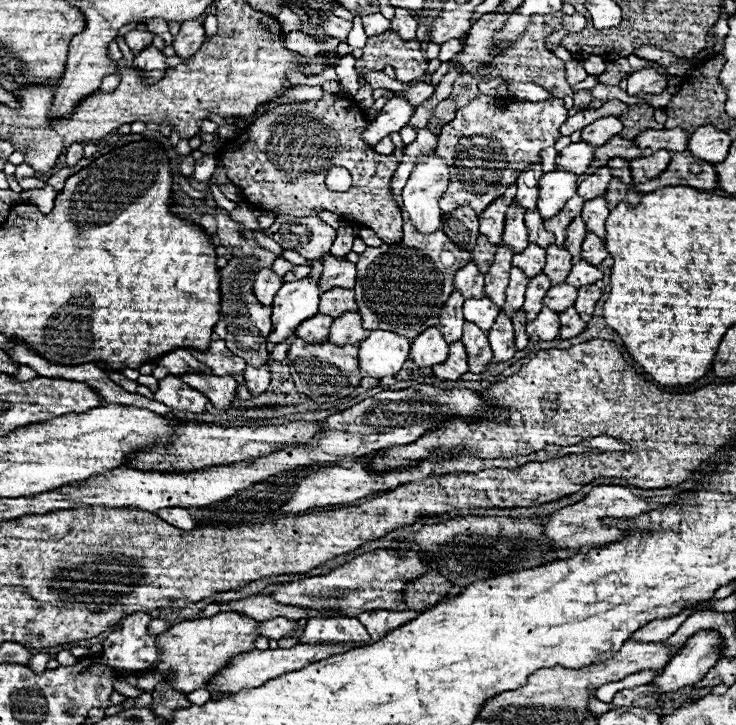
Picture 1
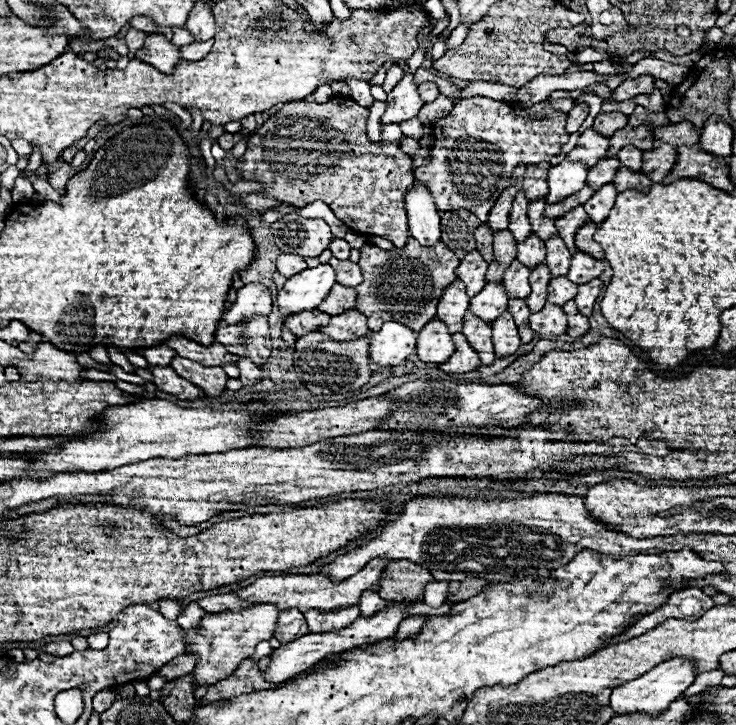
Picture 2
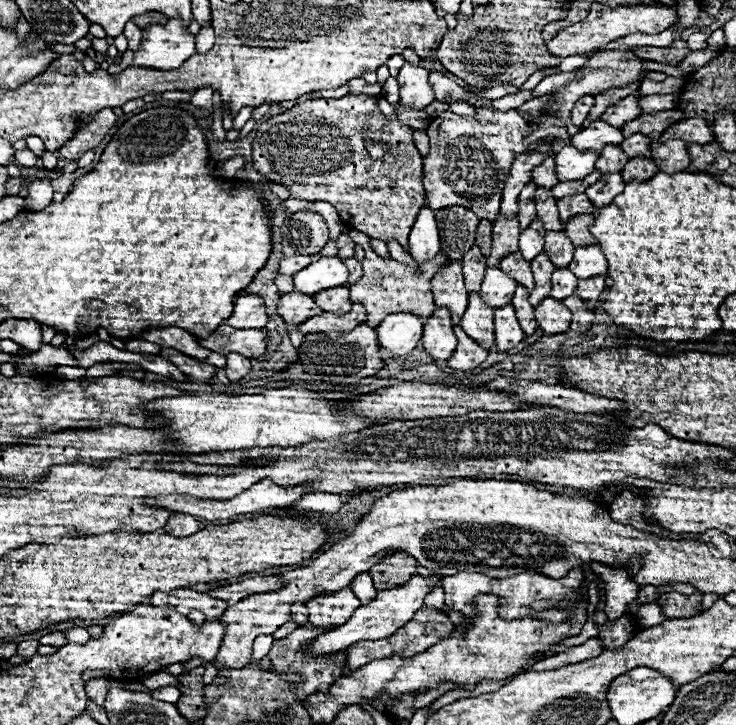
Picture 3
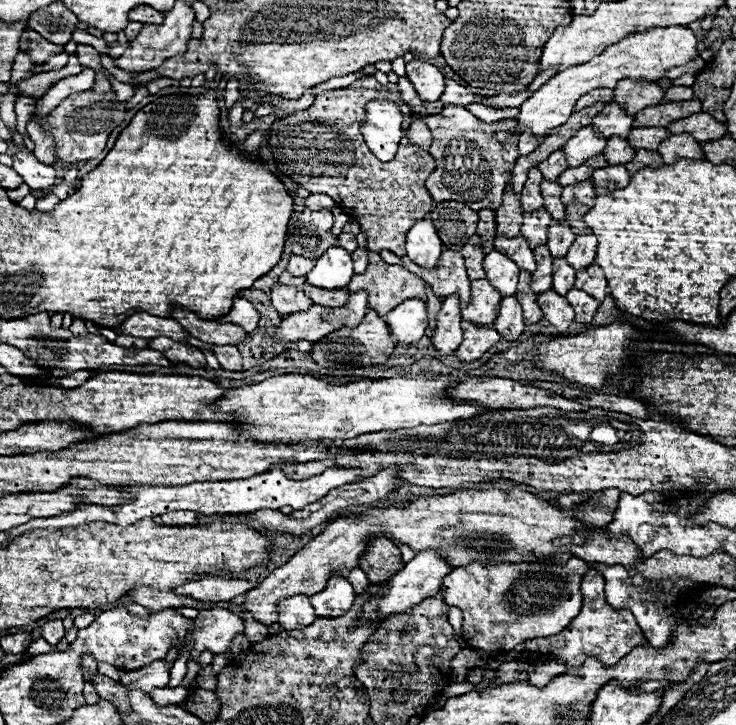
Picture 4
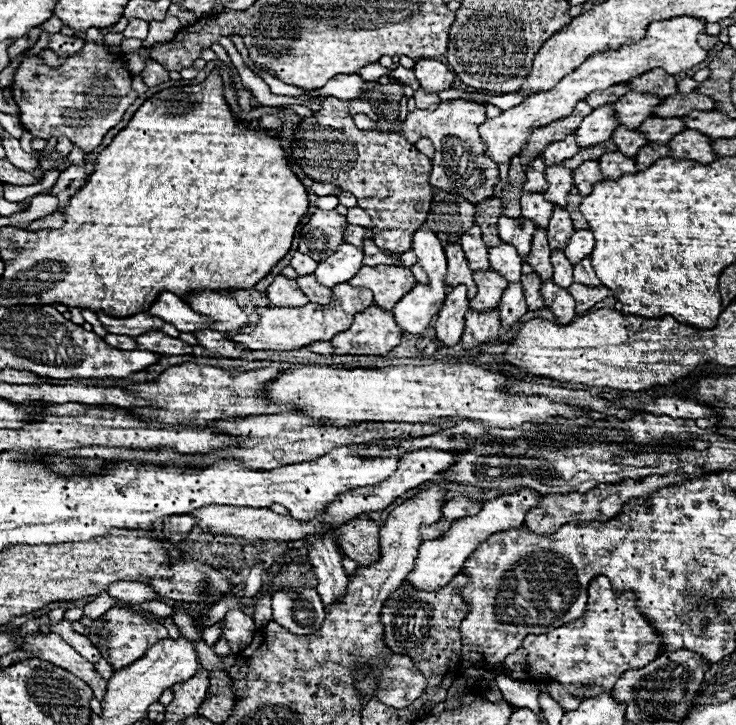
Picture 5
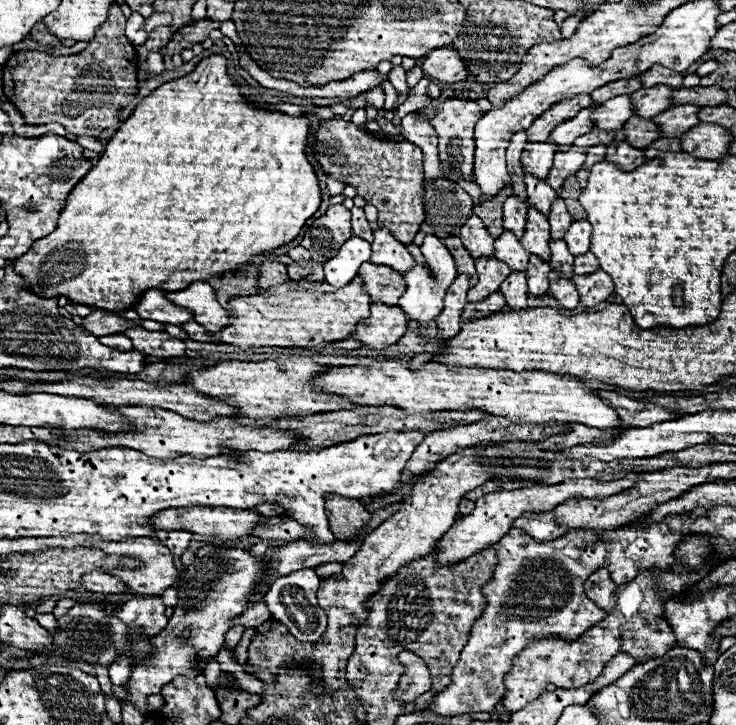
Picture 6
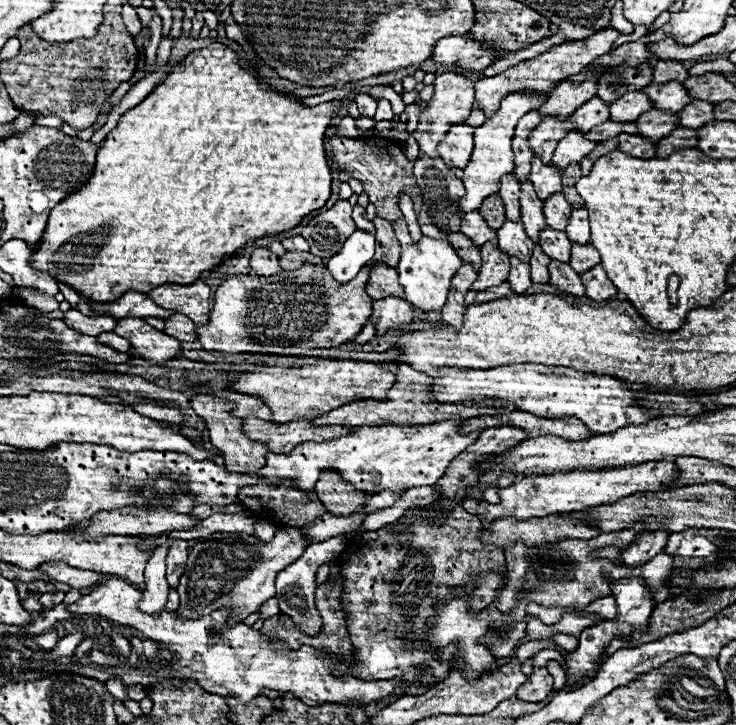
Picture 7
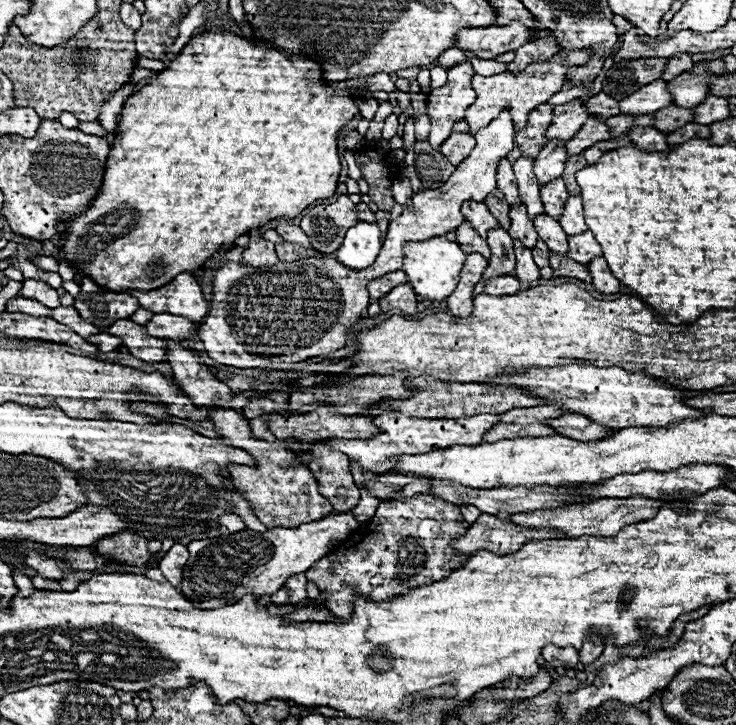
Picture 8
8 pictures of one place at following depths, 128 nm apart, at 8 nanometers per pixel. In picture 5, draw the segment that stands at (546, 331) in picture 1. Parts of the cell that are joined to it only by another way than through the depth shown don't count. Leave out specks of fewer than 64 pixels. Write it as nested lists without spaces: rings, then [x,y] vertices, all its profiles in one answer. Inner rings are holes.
[[[544,282],[540,292],[544,298],[544,306],[556,316],[558,324],[566,326],[574,320],[574,298],[568,294],[568,290],[558,288],[554,282]]]

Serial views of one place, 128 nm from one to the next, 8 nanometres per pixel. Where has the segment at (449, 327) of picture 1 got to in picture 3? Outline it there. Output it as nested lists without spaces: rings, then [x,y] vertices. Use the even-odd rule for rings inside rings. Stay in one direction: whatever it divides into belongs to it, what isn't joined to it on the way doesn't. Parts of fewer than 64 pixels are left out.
[[[452,262],[450,266],[442,268],[440,274],[432,280],[432,294],[438,308],[448,308],[452,324],[458,326],[462,320],[462,314],[468,306],[468,292],[464,288],[462,268],[460,262]]]

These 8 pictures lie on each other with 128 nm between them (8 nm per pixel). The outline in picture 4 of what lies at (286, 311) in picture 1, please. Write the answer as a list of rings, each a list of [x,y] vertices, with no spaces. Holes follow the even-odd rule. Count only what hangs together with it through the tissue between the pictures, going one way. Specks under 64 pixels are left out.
[[[332,246],[328,248],[314,264],[314,268],[306,274],[306,282],[316,288],[346,288],[352,276],[352,260],[344,248]]]

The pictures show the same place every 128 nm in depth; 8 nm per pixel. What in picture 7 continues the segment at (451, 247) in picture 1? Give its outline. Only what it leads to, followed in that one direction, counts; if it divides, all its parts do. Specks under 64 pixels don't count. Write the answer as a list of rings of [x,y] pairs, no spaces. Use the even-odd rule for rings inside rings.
[[[372,262],[370,278],[366,284],[366,292],[372,300],[382,300],[386,296],[402,298],[402,286],[398,284],[398,272],[394,268],[388,268],[386,264]]]

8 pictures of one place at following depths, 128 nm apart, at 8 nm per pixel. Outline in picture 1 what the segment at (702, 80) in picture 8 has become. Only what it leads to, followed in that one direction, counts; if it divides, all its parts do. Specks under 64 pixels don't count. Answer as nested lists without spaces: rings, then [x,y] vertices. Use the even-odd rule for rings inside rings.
[[[586,142],[570,144],[562,152],[558,152],[556,168],[562,168],[562,170],[574,172],[574,174],[582,174],[582,172],[586,172],[586,168],[592,160],[592,154],[594,154],[594,148]]]

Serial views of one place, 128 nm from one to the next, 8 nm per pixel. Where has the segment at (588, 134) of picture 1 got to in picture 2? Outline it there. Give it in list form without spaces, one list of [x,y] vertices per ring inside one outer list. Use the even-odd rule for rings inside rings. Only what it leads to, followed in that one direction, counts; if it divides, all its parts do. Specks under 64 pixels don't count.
[[[610,112],[610,114],[598,114],[594,120],[594,130],[600,132],[602,136],[610,138],[618,128],[624,128],[628,124],[628,116],[620,112]]]

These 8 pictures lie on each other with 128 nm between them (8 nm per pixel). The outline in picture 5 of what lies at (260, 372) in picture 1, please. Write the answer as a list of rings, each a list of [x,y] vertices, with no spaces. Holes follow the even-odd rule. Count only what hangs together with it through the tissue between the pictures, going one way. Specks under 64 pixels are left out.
[[[206,330],[206,332],[194,332],[194,334],[200,340],[200,344],[208,348],[216,358],[240,358],[238,346],[232,340],[228,340],[224,332]]]

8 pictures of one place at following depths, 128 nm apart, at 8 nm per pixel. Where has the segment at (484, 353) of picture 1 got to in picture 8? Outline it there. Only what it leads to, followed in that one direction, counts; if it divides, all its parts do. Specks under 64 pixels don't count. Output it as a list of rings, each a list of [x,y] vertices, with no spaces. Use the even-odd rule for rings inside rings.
[[[496,228],[488,232],[488,246],[492,250],[492,256],[488,260],[488,268],[482,274],[482,280],[492,280],[494,276],[506,276],[514,272],[514,242],[508,236],[506,230]]]

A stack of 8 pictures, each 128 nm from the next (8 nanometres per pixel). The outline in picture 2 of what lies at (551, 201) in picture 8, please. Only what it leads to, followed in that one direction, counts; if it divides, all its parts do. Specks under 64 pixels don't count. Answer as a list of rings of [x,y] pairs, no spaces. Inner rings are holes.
[[[554,238],[554,240],[546,240],[546,264],[550,268],[550,274],[552,278],[558,278],[558,276],[566,276],[566,272],[570,270],[570,252],[564,244],[562,238]]]

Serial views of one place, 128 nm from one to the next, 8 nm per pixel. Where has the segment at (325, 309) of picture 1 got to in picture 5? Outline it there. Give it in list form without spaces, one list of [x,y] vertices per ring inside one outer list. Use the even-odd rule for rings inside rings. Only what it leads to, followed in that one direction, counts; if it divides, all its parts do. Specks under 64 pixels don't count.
[[[312,274],[300,276],[300,278],[298,278],[298,286],[302,288],[302,292],[306,292],[308,300],[314,302],[314,304],[330,304],[330,300],[332,300],[332,290],[320,286],[320,284],[314,280]]]

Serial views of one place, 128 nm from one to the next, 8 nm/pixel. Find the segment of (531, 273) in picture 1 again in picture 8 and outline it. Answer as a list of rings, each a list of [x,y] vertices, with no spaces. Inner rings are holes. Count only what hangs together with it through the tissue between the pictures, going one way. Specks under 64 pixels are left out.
[[[548,142],[542,146],[538,156],[534,158],[534,172],[540,182],[540,186],[556,180],[562,176],[564,164],[566,164],[566,150],[562,148],[564,142]]]

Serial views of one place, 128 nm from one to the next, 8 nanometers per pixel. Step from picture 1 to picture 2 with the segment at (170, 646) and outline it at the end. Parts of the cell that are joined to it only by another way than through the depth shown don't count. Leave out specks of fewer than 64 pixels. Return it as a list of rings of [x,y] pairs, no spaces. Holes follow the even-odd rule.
[[[256,604],[254,608],[242,612],[206,614],[196,630],[186,630],[186,654],[196,656],[196,666],[192,672],[194,686],[216,684],[218,680],[234,674],[240,662],[254,654],[254,648],[260,640],[272,638],[276,616],[278,608],[274,604]]]

